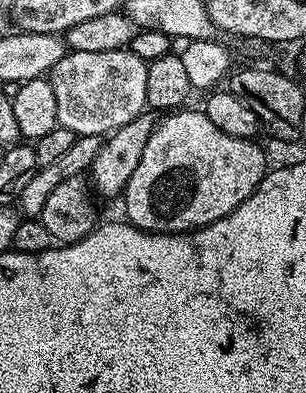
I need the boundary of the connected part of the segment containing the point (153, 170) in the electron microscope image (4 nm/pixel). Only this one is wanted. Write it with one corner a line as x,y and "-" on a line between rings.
175,110
159,122
148,137
148,145
144,145
140,165
136,165
132,177
128,177
124,192
125,218
141,231
153,231
155,235
180,235
220,221
220,217
232,213
256,190
268,170
265,150
257,147
253,138
230,136
218,129
201,110
186,110

